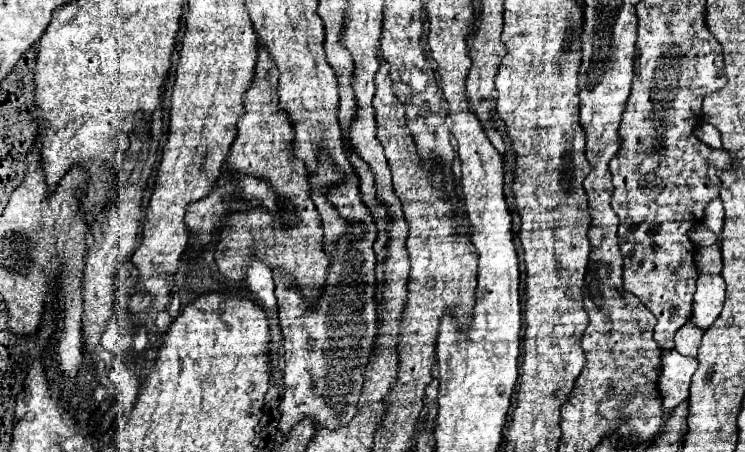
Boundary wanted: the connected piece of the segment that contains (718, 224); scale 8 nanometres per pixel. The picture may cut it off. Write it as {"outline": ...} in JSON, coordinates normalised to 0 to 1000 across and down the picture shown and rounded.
{"outline":[[[958,438],[945,469],[945,496],[956,509],[964,527],[964,540],[969,533],[969,496],[972,496],[972,465],[969,465],[969,442]]]}

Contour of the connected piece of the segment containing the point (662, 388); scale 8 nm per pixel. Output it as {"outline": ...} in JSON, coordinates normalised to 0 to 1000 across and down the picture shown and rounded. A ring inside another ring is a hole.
{"outline":[[[907,774],[889,779],[889,823],[883,845],[883,867],[889,876],[891,903],[899,907],[923,881],[923,858],[934,805],[937,805],[934,792],[915,788]]]}

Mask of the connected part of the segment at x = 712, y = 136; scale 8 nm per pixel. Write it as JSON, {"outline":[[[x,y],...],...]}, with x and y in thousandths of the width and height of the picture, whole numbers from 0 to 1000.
{"outline":[[[942,270],[940,279],[934,279],[932,296],[934,296],[934,305],[937,305],[937,310],[942,310],[945,319],[950,319],[950,323],[956,323],[956,327],[969,327],[969,314],[966,314],[966,292],[964,292],[956,274]]]}

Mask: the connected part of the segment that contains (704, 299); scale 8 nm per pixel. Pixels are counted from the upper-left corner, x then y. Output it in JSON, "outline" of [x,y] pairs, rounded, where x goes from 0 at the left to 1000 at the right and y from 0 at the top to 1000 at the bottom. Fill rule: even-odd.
{"outline":[[[966,606],[937,611],[937,637],[932,650],[928,704],[941,730],[948,732],[966,699],[972,677],[972,646],[974,628]]]}

